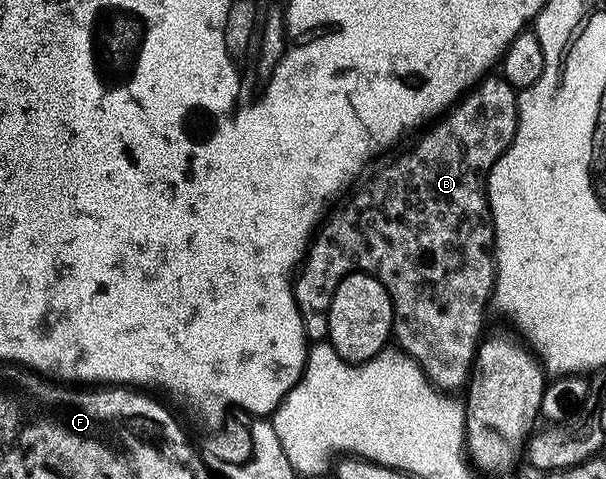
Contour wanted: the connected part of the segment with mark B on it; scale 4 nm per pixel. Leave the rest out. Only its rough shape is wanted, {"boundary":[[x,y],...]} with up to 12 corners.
{"boundary":[[488,75],[380,159],[293,280],[308,341],[351,272],[394,343],[468,383],[495,291],[487,176],[516,89]]}

